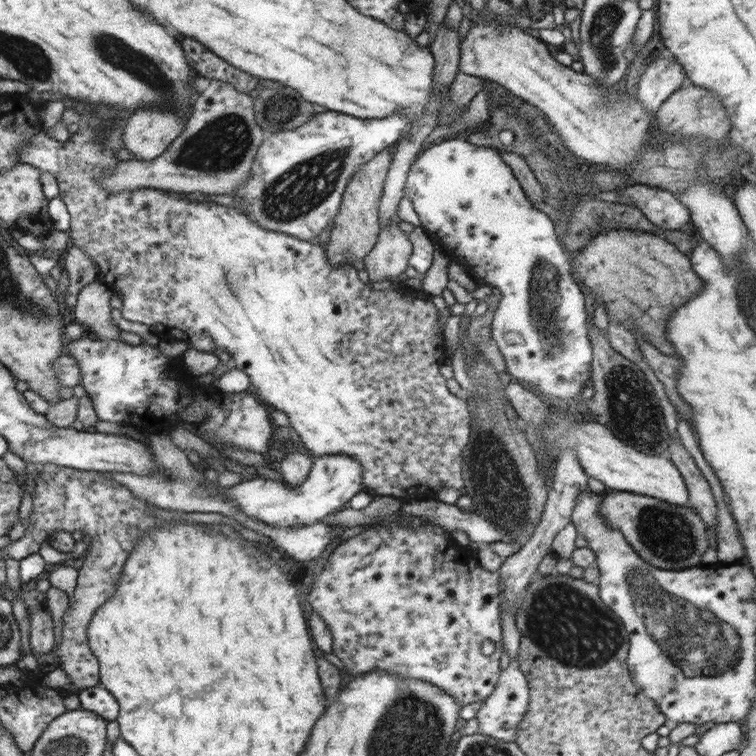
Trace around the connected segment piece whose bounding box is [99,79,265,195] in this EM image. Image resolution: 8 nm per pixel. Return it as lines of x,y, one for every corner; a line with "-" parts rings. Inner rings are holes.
208,80
206,89
198,94
193,102
191,115
187,118
186,127
160,156
150,160
120,160
117,166
105,172
99,183
111,191
133,191
137,188
160,189
163,191
202,194
229,194
236,192
249,177
254,157
262,144
262,127
256,121
254,112
255,99
248,93
240,92
234,85
223,80

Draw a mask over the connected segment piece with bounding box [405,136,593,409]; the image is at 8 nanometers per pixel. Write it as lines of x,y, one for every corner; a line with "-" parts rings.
455,136
447,137
439,144
425,149
417,156
414,165
408,173
405,184
405,196
412,201
416,214
421,220
421,226
425,232
432,235
436,241
440,242
444,252
454,254
454,256
462,256
466,260
467,270
474,276
484,278
492,287
498,288
501,295
499,303
493,316
491,324
491,337
494,339
496,346
501,350
503,359
507,366
507,372
512,375
516,383
520,383
524,388
533,392
542,402
548,404
551,409
557,409
561,402
571,402
580,398
585,384
591,380
591,360
593,357
593,344
589,337
588,315
586,314
586,300
584,294
580,290
580,286
576,283
573,275
570,273
569,256
564,252
561,244
558,242
559,228
546,215
546,213
536,209
529,200
514,176
512,169
502,160
498,149
485,146
476,146
468,143
466,137

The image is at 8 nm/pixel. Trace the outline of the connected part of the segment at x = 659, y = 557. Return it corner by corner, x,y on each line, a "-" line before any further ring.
608,491
600,503
599,513
610,528
620,530
625,541
645,560
656,568
678,571
698,567
700,558
708,550
708,532
702,517
690,507
674,506
650,496
643,496
623,491

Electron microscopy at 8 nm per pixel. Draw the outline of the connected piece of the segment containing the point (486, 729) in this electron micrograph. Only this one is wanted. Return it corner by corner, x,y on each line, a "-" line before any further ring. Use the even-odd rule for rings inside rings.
519,661
508,662
508,667
501,670
499,681
496,683
492,694
483,700
477,712
479,722
478,734
488,736
500,741
515,742
518,723
526,714
530,696
529,684
524,672
519,667

